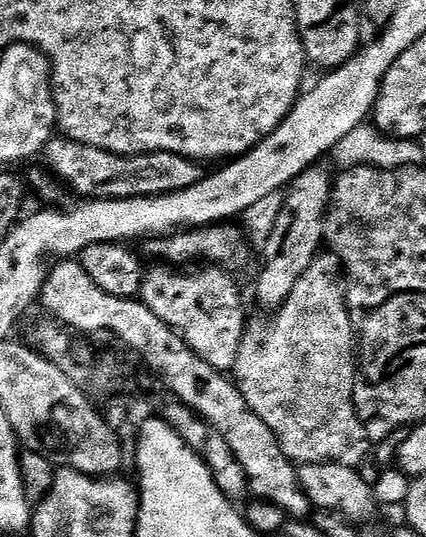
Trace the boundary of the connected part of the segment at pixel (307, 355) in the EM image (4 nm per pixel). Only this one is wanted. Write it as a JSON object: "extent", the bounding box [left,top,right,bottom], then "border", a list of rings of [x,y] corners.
{"extent":[232,254,371,468],"border":[[[318,254],[291,297],[272,312],[270,323],[248,320],[239,361],[232,370],[248,405],[278,438],[286,457],[297,465],[342,463],[360,468],[369,455],[371,440],[353,400],[359,378],[355,358],[359,348],[342,271],[336,255]]]}

